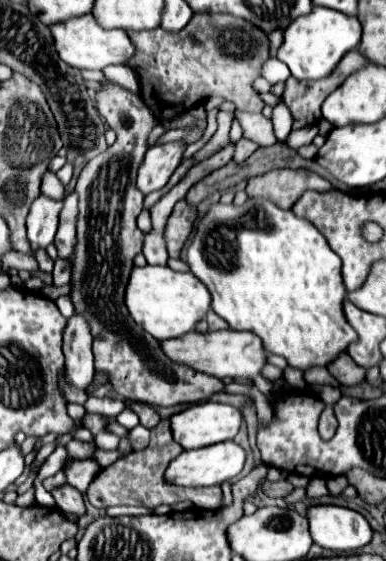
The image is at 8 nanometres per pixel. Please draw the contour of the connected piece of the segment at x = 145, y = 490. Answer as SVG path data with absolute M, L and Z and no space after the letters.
M163 418L155 426L155 430L151 430L151 442L149 442L149 446L145 450L131 452L129 456L119 458L117 462L113 462L109 468L103 468L103 472L99 472L95 476L95 480L87 488L87 500L93 506L97 506L97 508L107 508L107 506L115 506L115 504L155 508L159 504L171 506L171 504L189 500L189 502L193 502L199 508L217 510L219 504L221 504L221 488L219 486L183 488L183 486L175 486L175 484L171 484L171 482L165 480L167 464L171 460L175 460L181 452L183 452L183 448L173 440L169 418Z

